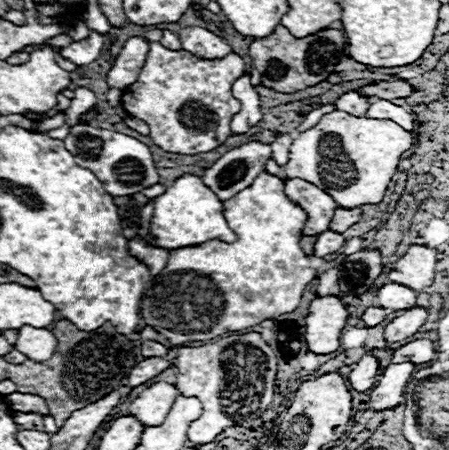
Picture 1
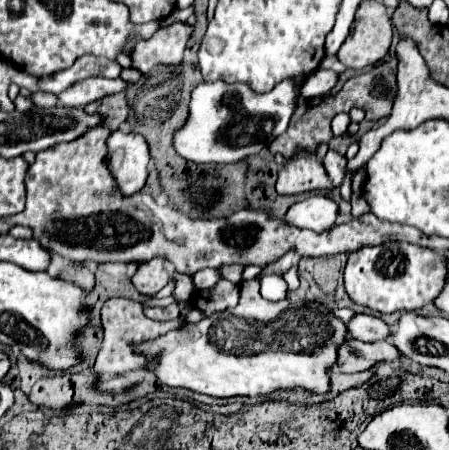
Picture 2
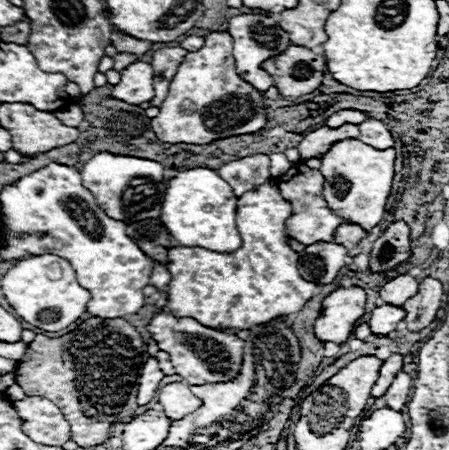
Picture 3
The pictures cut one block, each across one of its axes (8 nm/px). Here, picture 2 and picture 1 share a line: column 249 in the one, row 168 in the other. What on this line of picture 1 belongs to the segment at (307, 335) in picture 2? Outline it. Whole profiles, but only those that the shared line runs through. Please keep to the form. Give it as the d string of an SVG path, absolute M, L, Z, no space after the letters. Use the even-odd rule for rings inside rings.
M330 112L316 126L302 132L290 146L288 164L280 166L278 176L302 178L326 190L340 208L352 210L364 204L378 204L396 174L400 156L412 148L412 132L402 130L390 120L354 118L346 112ZM336 136L340 142L336 144Z

